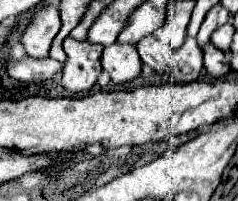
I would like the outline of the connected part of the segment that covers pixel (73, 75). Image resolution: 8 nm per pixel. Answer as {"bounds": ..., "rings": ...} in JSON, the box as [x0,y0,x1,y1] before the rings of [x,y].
{"bounds":[61,38,101,92],"rings":[[[73,38],[63,40],[67,62],[61,72],[61,86],[69,92],[89,90],[101,72],[101,44],[91,44],[87,40],[79,42]]]}

